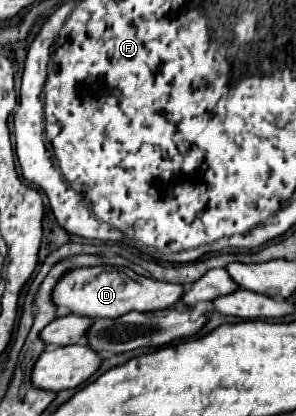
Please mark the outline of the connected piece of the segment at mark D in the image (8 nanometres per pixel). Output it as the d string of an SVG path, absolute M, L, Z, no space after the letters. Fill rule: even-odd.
M97 267L97 269L75 269L71 273L67 273L55 287L53 291L53 301L59 307L69 309L71 313L79 313L79 315L87 315L87 317L111 317L117 319L123 313L129 311L139 311L139 313L149 313L155 309L167 309L173 307L181 301L185 289L181 285L173 285L173 283L163 283L157 279L147 279L141 275L129 275L117 269L105 269L105 267Z

